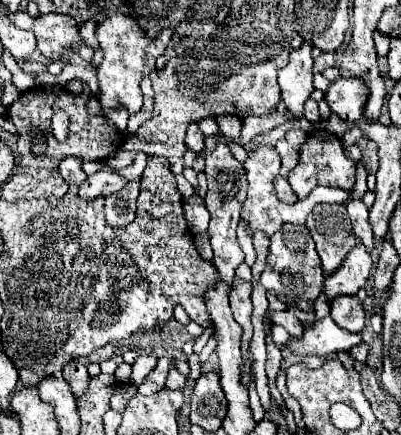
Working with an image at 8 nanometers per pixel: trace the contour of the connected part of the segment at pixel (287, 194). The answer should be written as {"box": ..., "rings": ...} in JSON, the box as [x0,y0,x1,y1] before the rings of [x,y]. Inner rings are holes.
{"box":[274,175,298,205],"rings":[[[278,175],[278,177],[274,179],[274,187],[276,187],[276,195],[278,195],[278,199],[284,201],[286,205],[294,205],[294,203],[298,201],[296,193],[292,193],[292,187],[288,185],[288,181],[286,181],[284,177]]]}

